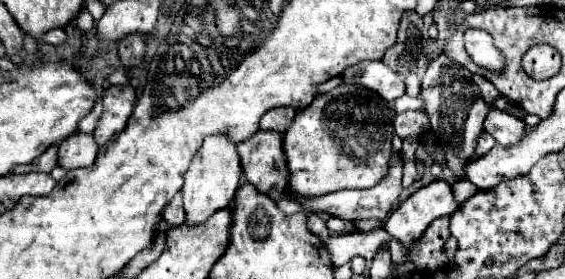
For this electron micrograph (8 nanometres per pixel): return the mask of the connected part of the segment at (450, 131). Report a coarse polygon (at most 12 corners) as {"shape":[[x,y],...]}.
{"shape":[[444,55],[422,79],[432,131],[446,165],[466,179],[490,109],[468,69]]}

